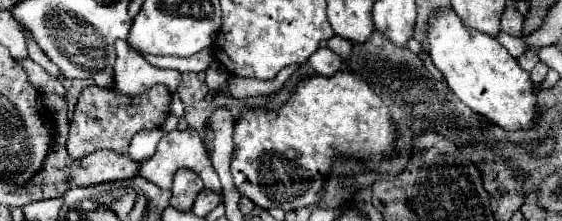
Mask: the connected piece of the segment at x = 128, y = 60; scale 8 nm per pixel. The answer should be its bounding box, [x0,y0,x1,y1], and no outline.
[116,40,180,95]

